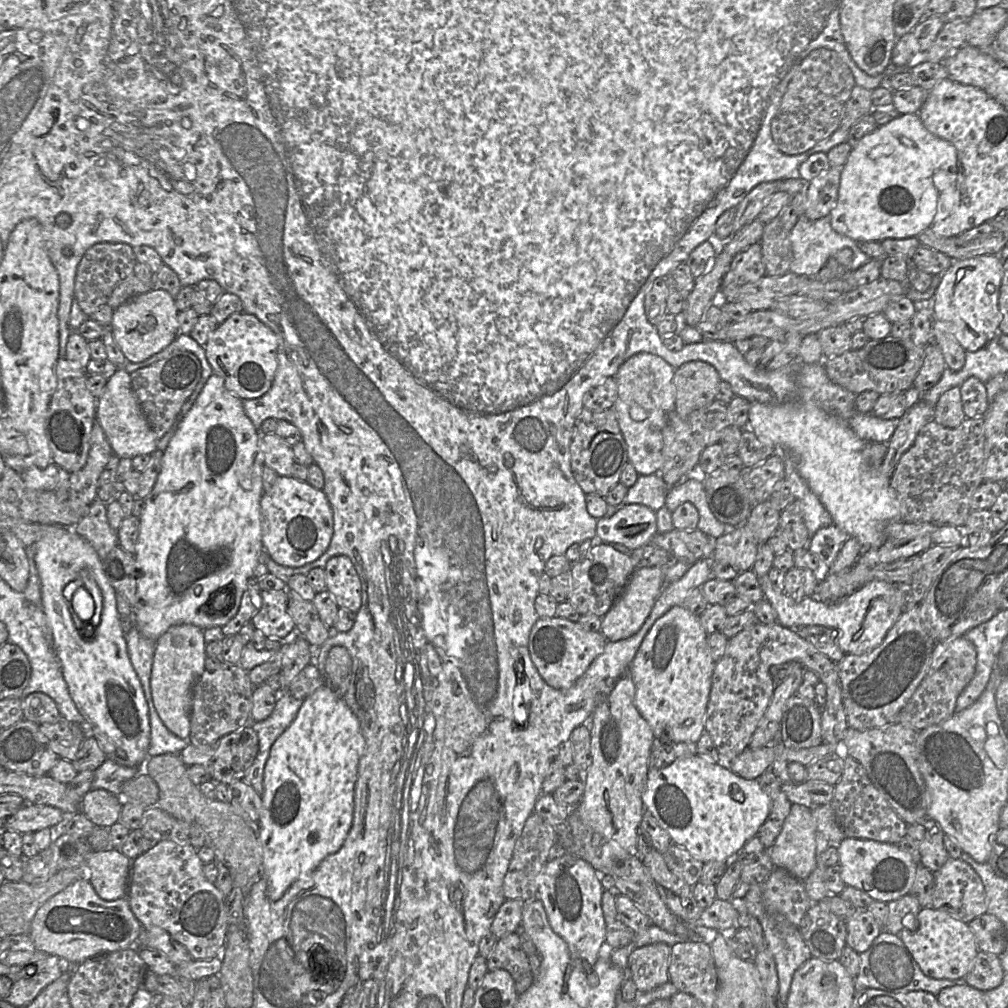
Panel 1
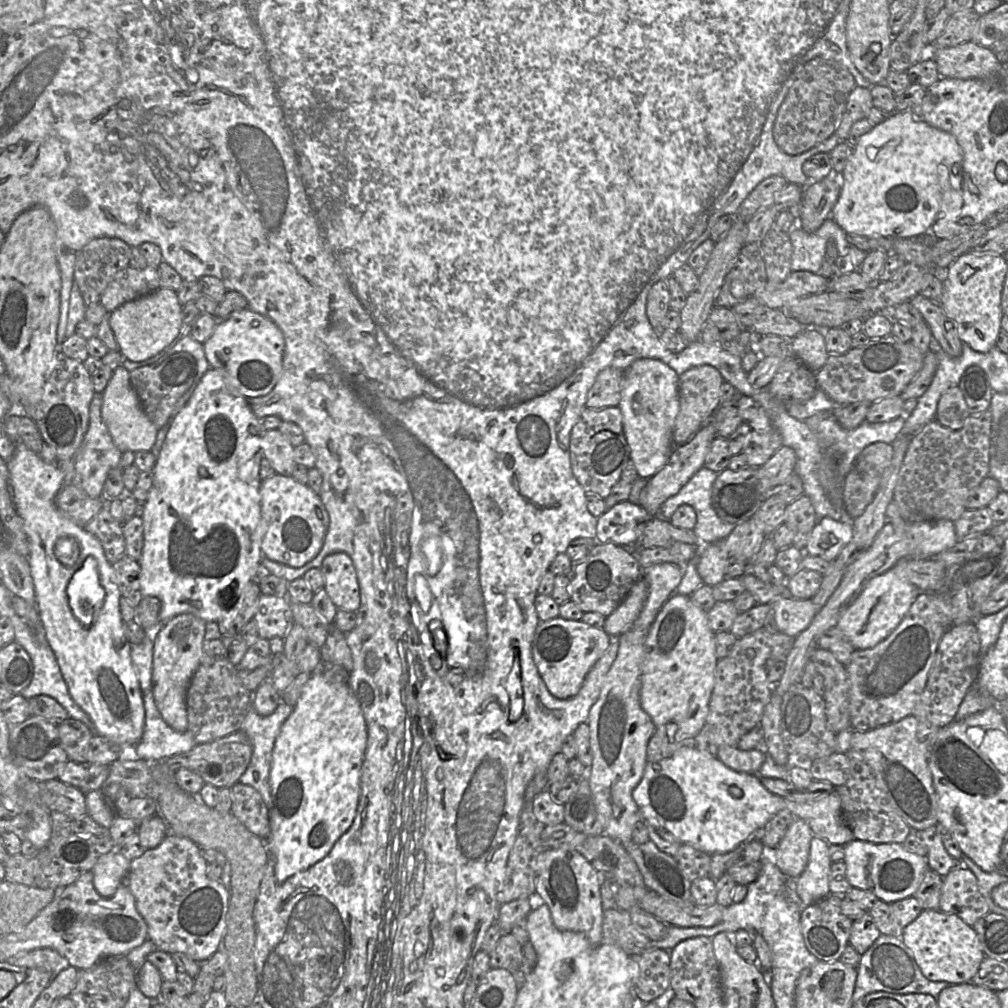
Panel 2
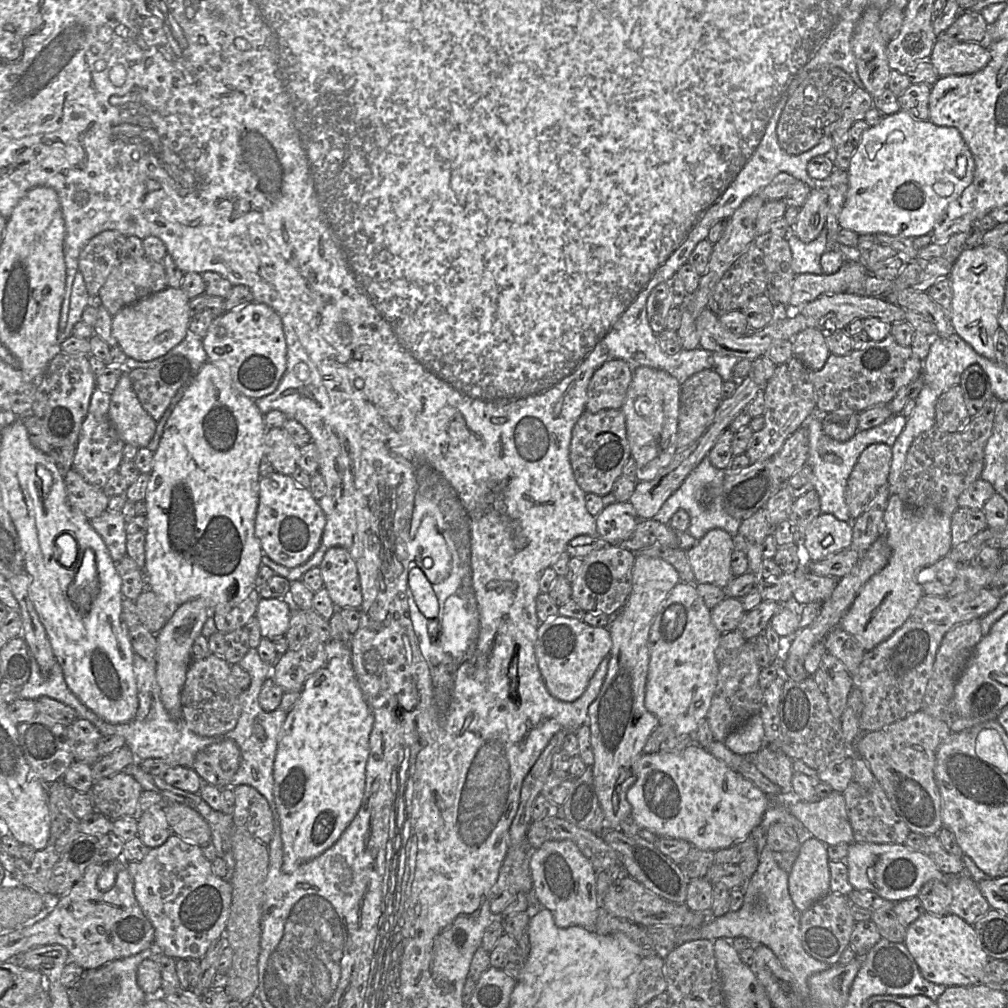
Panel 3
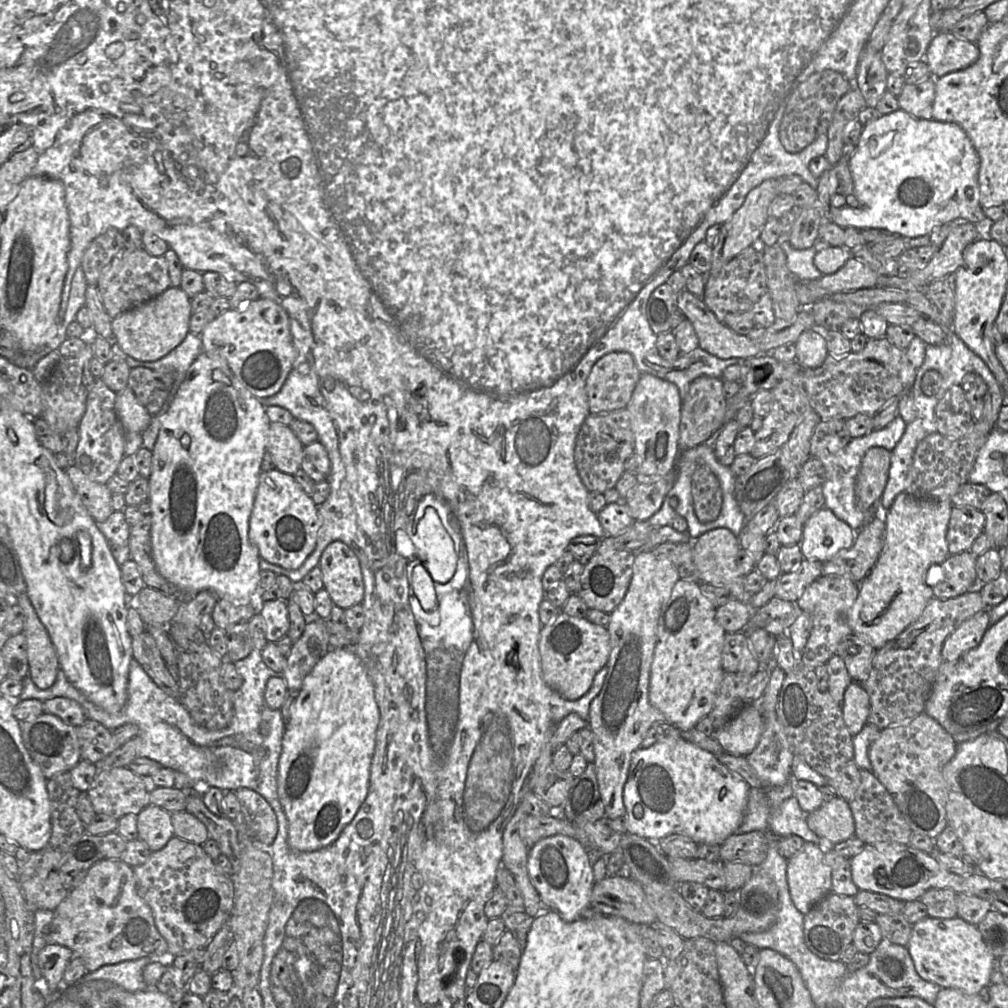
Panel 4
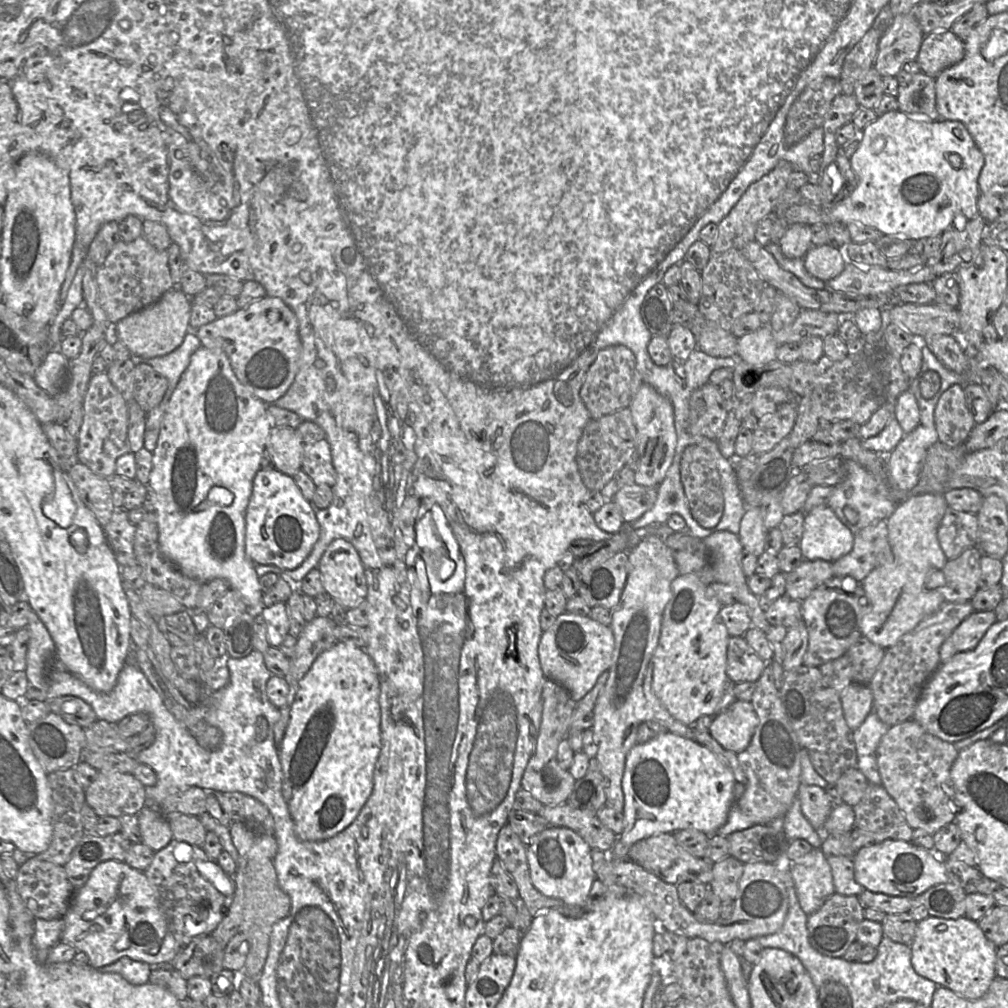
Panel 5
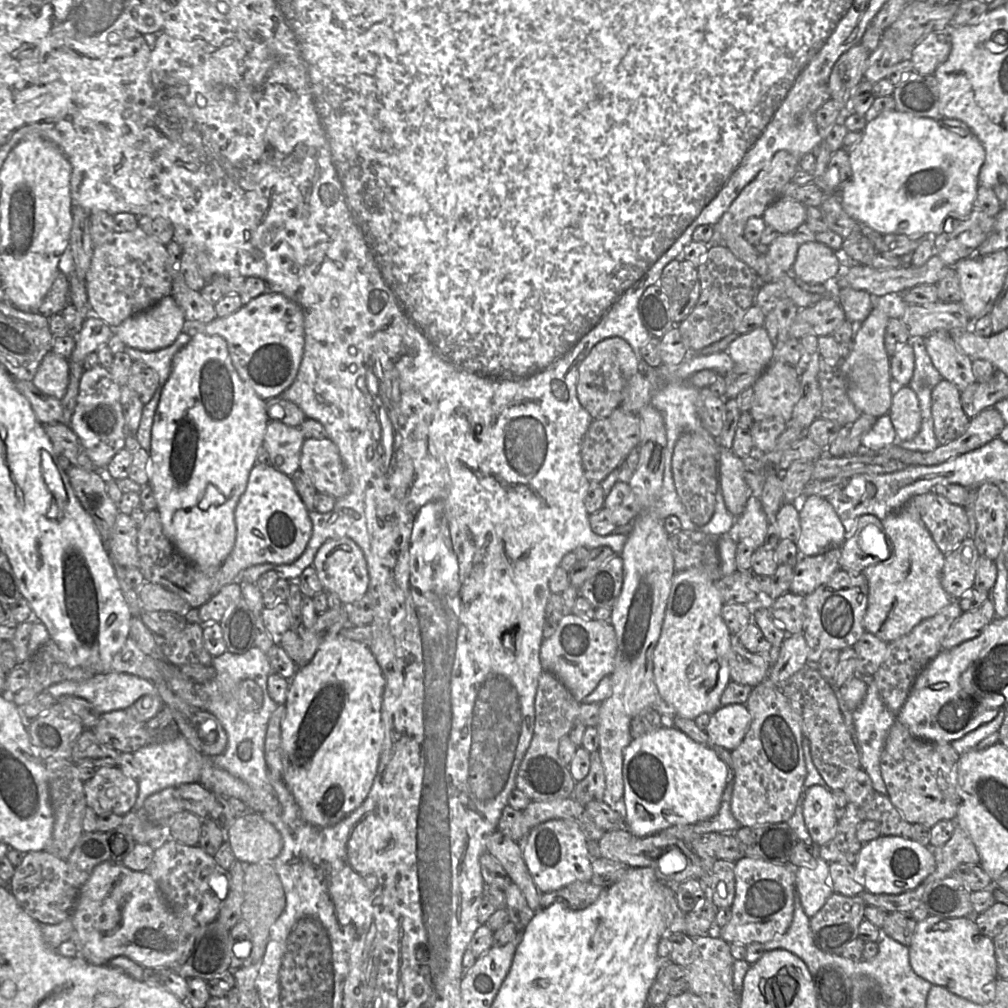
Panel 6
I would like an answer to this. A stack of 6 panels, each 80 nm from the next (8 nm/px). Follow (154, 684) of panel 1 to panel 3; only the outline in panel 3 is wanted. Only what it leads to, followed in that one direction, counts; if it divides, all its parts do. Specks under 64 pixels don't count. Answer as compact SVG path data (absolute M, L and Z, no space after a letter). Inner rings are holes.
M192 599L178 606L164 627L158 633L153 633L157 639L155 676L160 687L161 701L175 719L181 718L181 690L192 661L191 648L210 616L211 608L205 599Z

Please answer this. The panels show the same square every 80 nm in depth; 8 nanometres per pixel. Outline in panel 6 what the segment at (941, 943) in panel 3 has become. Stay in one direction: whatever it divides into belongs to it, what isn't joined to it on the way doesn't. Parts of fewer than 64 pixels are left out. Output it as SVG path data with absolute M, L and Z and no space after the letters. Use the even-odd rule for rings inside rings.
M929 915L917 923L909 946L913 971L951 993L976 1004L987 1004L995 997L998 979L993 940L980 933L974 917L940 918Z

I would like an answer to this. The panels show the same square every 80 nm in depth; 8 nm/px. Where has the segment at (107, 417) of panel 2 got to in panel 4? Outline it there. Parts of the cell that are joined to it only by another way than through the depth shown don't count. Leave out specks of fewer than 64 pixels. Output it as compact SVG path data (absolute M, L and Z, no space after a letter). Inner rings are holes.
M129 386L116 395L115 410L126 431L142 434L149 426L152 415L139 403Z

